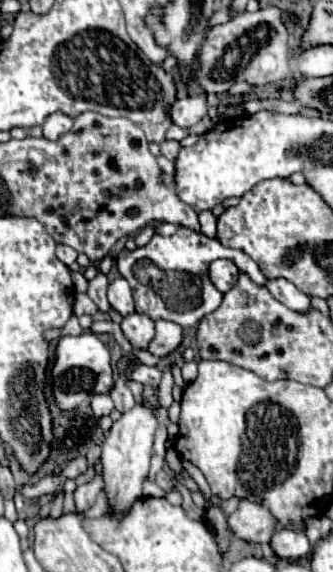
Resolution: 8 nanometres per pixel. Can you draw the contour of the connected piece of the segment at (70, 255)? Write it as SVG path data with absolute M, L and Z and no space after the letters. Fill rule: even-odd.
M57 245L57 257L65 263L65 265L71 265L75 259L77 259L77 251L73 247L67 247L67 245Z

